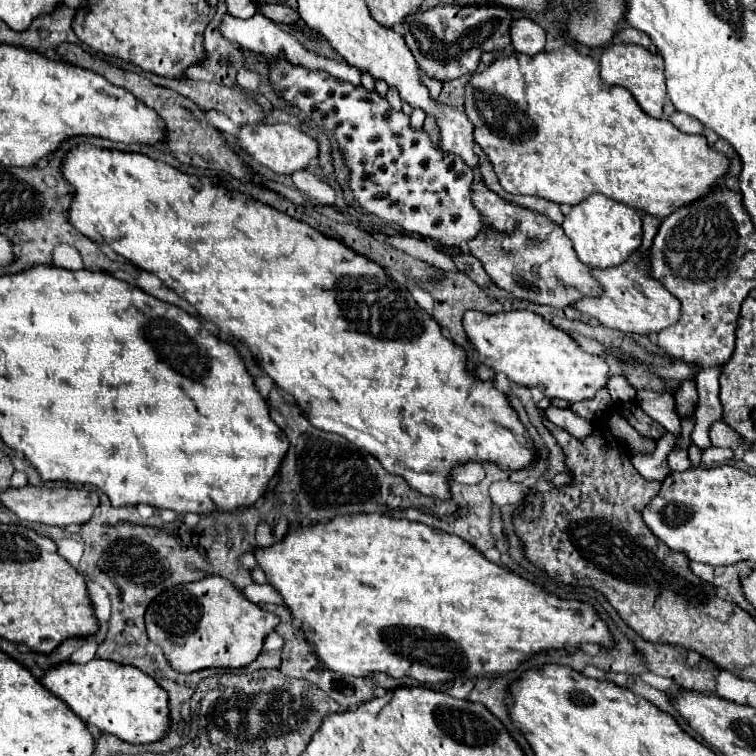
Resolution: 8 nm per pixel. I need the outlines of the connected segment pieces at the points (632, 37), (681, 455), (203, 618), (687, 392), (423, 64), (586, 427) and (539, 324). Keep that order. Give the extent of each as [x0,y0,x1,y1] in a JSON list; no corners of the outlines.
[[617,26,657,54],[667,450,689,472],[145,576,279,672],[675,380,697,416],[403,4,511,82],[545,406,591,438],[463,310,607,402]]

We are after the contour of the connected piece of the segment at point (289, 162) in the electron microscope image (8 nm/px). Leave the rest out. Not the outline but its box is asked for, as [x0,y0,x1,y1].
[237,124,319,174]

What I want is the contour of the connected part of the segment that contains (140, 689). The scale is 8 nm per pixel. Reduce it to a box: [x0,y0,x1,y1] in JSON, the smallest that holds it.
[39,658,169,744]

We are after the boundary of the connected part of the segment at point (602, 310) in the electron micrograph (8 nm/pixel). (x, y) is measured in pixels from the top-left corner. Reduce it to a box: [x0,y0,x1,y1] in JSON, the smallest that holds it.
[571,250,681,334]

